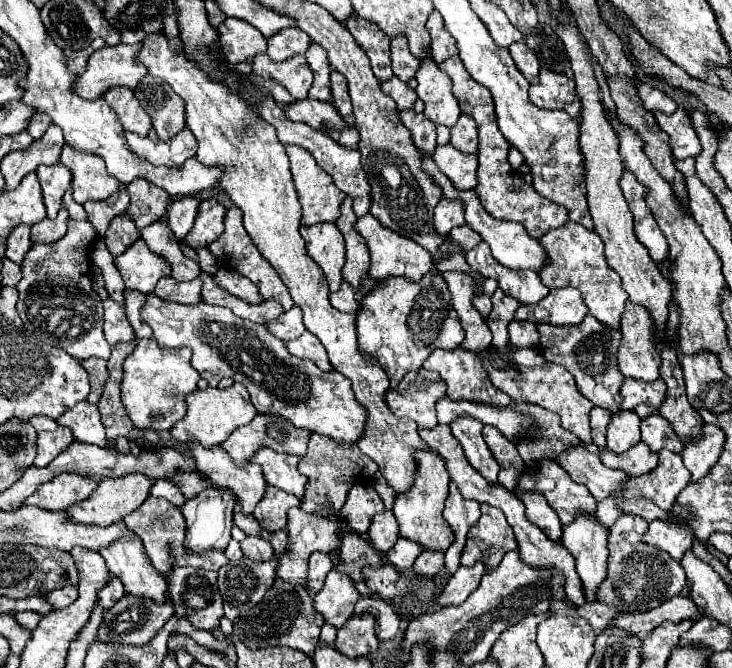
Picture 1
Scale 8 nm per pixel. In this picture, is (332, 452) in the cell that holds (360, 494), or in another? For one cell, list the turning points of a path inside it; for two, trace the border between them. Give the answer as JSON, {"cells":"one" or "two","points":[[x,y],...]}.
{"cells":"two","points":[[340,519],[342,509],[346,504],[346,499],[348,493],[350,492],[350,489],[354,485],[357,485],[358,483],[371,484]]}

